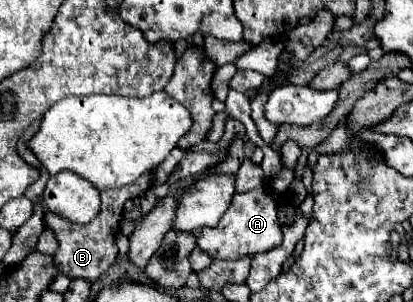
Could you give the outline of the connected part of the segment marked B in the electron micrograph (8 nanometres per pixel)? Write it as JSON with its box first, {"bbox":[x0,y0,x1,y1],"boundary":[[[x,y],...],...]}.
{"bbox":[44,188,132,282],"boundary":[[[110,188],[106,192],[102,192],[102,208],[100,214],[86,226],[80,224],[70,224],[70,220],[62,220],[60,216],[54,216],[54,212],[46,212],[44,214],[44,226],[52,228],[60,248],[54,254],[54,262],[56,266],[60,266],[62,274],[70,276],[70,278],[86,278],[90,282],[98,280],[98,276],[102,272],[106,272],[116,256],[118,256],[118,246],[114,242],[116,232],[120,230],[120,222],[122,222],[122,210],[124,210],[124,202],[130,200],[126,196],[130,196],[132,192],[124,190],[124,188]]]}

